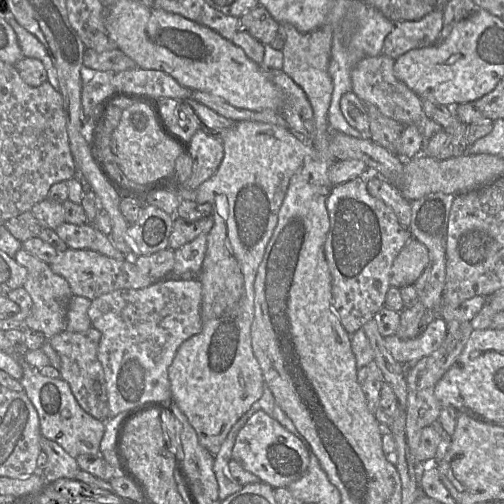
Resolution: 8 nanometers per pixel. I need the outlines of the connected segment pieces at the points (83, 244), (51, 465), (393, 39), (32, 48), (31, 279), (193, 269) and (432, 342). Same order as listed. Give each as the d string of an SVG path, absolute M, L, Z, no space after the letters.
M64 222L55 232L69 248L93 250L117 260L126 259L126 256L113 245L109 236L93 224L74 225Z
M41 436L40 447L48 458L46 468L43 471L43 477L47 483L58 479L76 478L80 471L78 463L59 444Z
M435 8L419 20L393 23L384 39L382 54L396 60L410 50L436 43L443 28L443 12L441 8Z
M9 6L5 10L1 10L4 19L11 25L14 29L19 46L26 57L39 59L47 71L49 83L60 92L60 84L57 76L57 70L54 67L45 47L38 40L38 38L27 31L23 26L21 26L16 20L14 14L9 9Z
M20 248L13 258L18 264L27 269L27 279L23 287L33 301L31 313L24 320L24 327L42 332L47 340L65 331L67 327L68 307L73 296L67 280L55 274L51 270L50 264L38 259L23 248Z
M207 234L197 236L191 242L174 251L174 277L198 277L207 248Z
M436 317L416 338L404 340L395 334L385 337L384 342L392 357L405 366L412 365L437 350L443 343L446 334L445 321L441 317Z

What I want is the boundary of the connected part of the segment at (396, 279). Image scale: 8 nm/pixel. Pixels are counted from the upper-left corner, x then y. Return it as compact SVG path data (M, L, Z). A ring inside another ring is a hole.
M410 239L395 258L390 270L391 287L403 288L414 285L429 262L426 246Z

